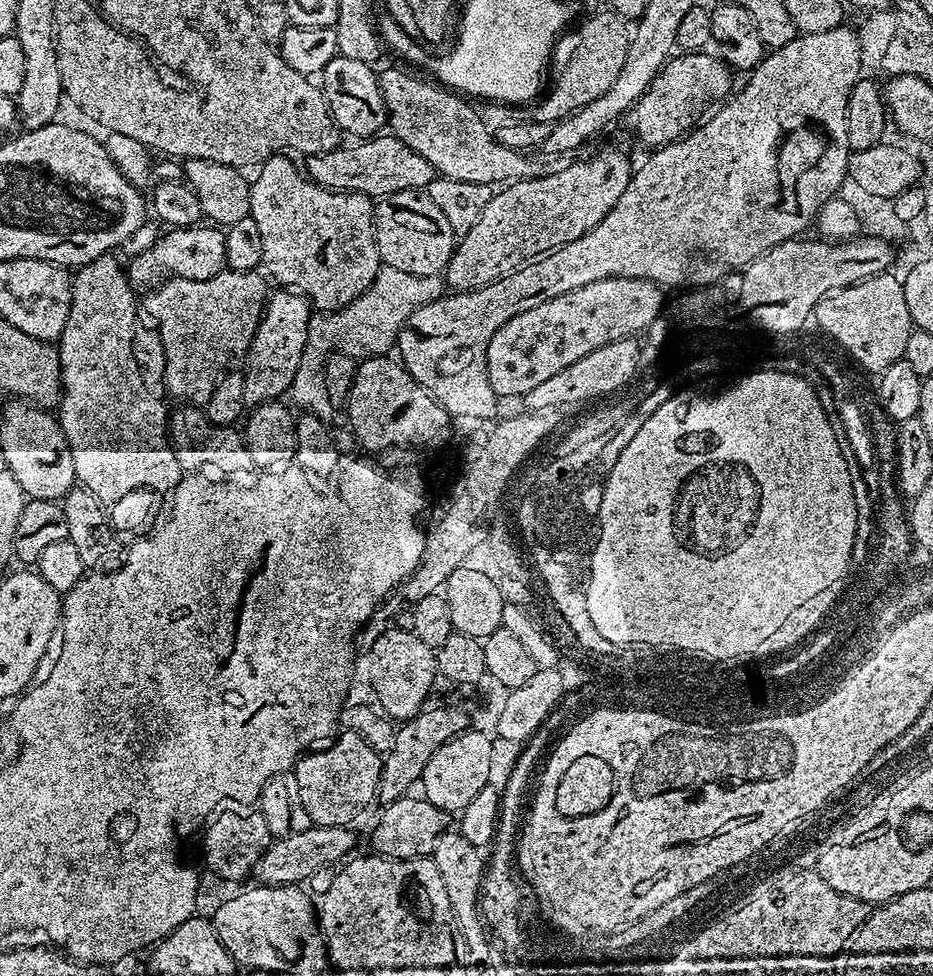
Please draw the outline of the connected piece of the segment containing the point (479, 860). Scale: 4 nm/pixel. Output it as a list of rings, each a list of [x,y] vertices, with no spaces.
[[[449,830],[443,832],[438,838],[436,848],[432,851],[430,858],[438,866],[438,874],[442,874],[442,882],[446,886],[447,896],[450,897],[450,906],[452,913],[456,916],[456,927],[463,943],[464,940],[468,943],[468,948],[474,955],[486,955],[490,936],[486,931],[485,921],[480,911],[480,883],[484,877],[486,865],[481,849],[470,846],[470,842],[462,838],[460,831]]]

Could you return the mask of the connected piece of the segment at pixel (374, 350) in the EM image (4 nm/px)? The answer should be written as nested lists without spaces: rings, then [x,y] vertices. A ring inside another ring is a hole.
[[[384,264],[372,279],[372,285],[354,302],[336,312],[320,312],[313,315],[306,334],[306,350],[302,362],[296,371],[296,377],[290,389],[290,396],[296,399],[295,407],[305,413],[328,418],[334,411],[334,405],[328,398],[324,385],[324,363],[334,352],[341,352],[355,358],[383,356],[393,351],[396,337],[407,324],[410,314],[440,296],[445,295],[446,280],[443,275],[423,276],[406,274],[406,270],[394,270],[394,266]]]

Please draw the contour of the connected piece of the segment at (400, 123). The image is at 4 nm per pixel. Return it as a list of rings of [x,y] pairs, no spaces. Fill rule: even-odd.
[[[388,68],[379,73],[380,89],[384,95],[384,105],[388,111],[387,127],[391,135],[397,136],[410,150],[418,150],[430,166],[439,175],[446,178],[454,178],[458,182],[482,182],[493,186],[503,185],[513,180],[529,180],[535,176],[547,176],[550,168],[542,164],[538,159],[532,158],[528,152],[510,150],[508,146],[502,146],[496,140],[493,129],[484,125],[484,120],[467,104],[469,101],[463,95],[449,90],[435,83],[427,84],[400,68]]]

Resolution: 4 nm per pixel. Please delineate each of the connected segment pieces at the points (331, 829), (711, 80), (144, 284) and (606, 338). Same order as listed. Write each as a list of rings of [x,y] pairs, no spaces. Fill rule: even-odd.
[[[317,824],[307,827],[297,827],[287,836],[273,839],[271,846],[265,850],[262,858],[256,863],[254,876],[259,883],[270,886],[286,886],[287,884],[300,886],[308,881],[312,872],[316,872],[320,868],[339,865],[345,858],[353,855],[352,847],[356,844],[356,832],[352,826]]]
[[[707,51],[673,55],[656,75],[654,82],[650,82],[642,98],[638,98],[635,108],[627,113],[626,120],[636,127],[637,138],[648,150],[661,148],[691,132],[705,115],[704,107],[707,104],[715,105],[733,91],[733,73],[728,65],[715,55],[708,55]]]
[[[193,226],[190,228],[173,228],[165,231],[142,254],[127,261],[128,281],[133,289],[148,288],[152,290],[165,278],[177,280],[209,280],[225,271],[225,233],[216,226]]]
[[[611,276],[598,282],[590,282],[590,286],[582,286],[578,290],[570,290],[570,294],[562,294],[558,298],[550,298],[550,302],[542,302],[542,306],[534,306],[534,310],[526,310],[490,338],[488,347],[488,373],[490,386],[495,390],[497,397],[516,396],[523,398],[527,392],[534,390],[541,382],[546,382],[558,370],[573,365],[578,358],[583,358],[591,351],[606,346],[607,343],[639,337],[652,325],[655,320],[661,319],[664,308],[665,289],[649,280],[638,278],[618,278]]]

